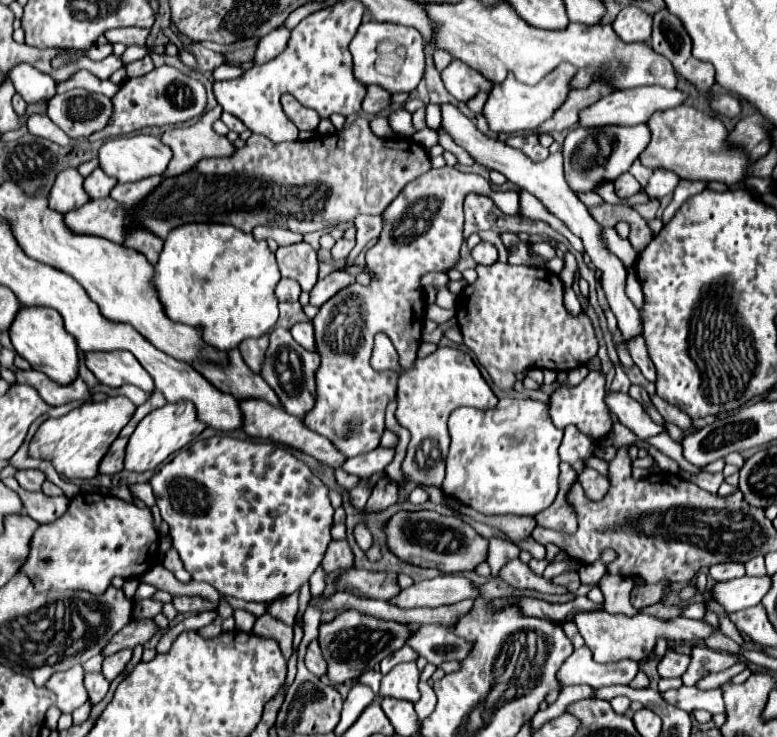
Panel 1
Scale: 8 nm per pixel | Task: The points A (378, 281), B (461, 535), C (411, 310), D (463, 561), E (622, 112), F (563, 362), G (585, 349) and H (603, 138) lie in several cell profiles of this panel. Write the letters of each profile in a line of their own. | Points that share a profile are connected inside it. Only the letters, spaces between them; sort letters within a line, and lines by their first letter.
A C
B D
E
F G
H

